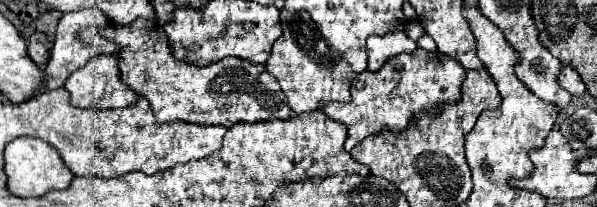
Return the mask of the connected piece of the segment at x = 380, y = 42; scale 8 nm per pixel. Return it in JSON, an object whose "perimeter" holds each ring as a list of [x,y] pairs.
{"perimeter":[[[395,31],[389,35],[371,35],[367,39],[367,57],[369,57],[369,71],[379,71],[383,63],[399,53],[413,53],[417,43],[411,41],[403,31]]]}

